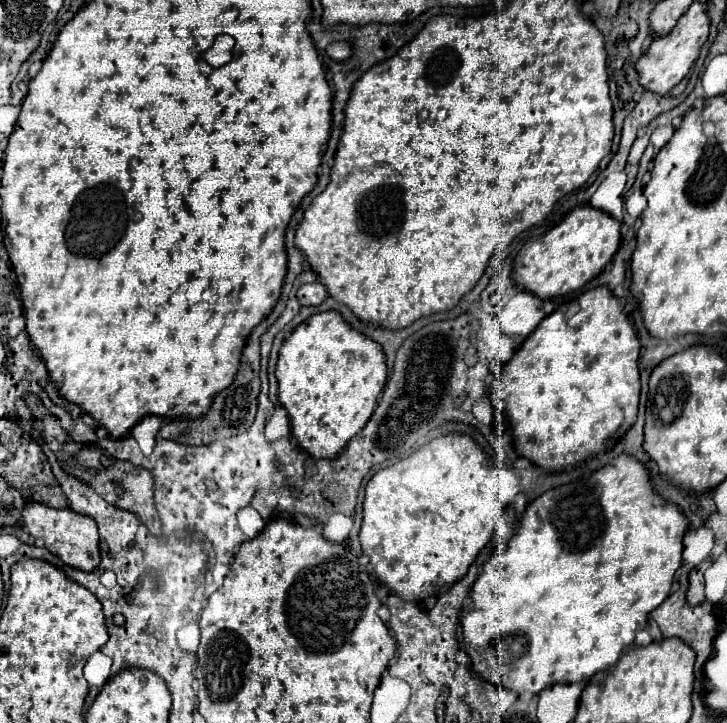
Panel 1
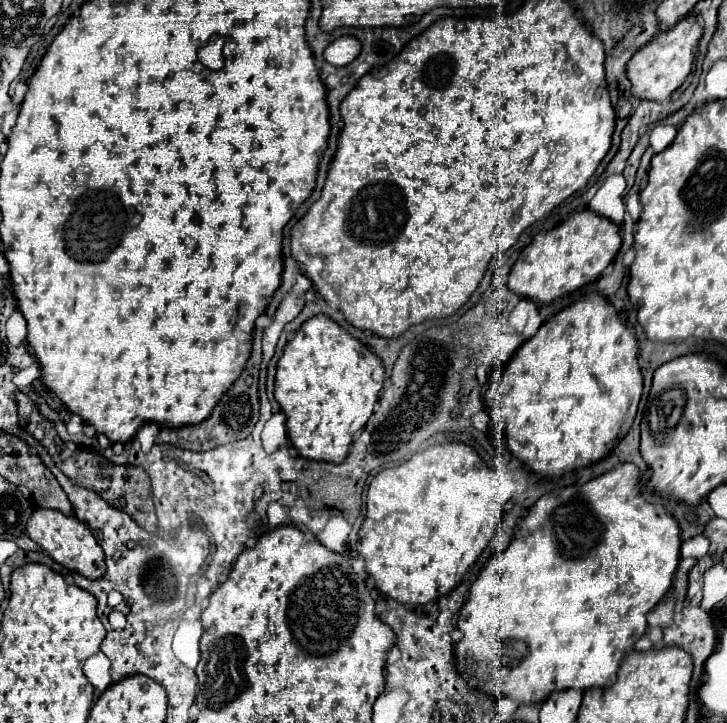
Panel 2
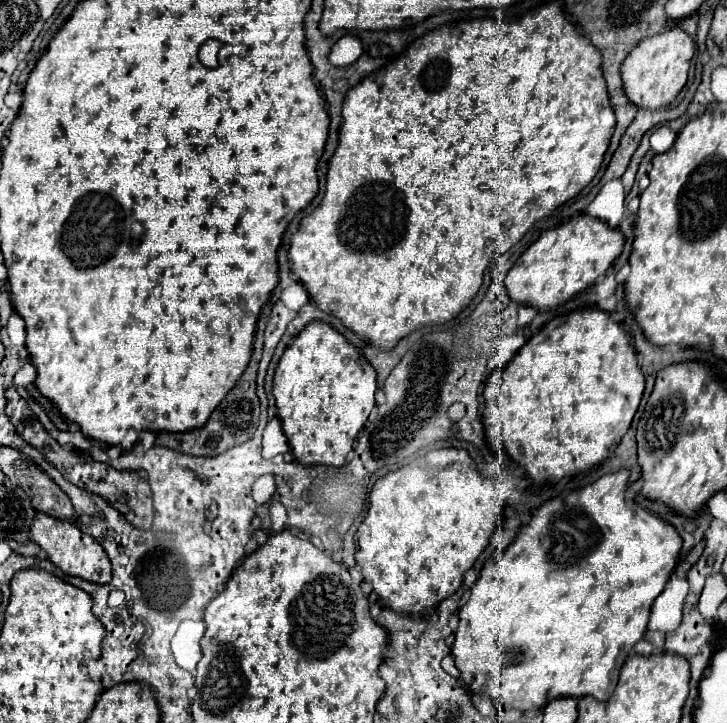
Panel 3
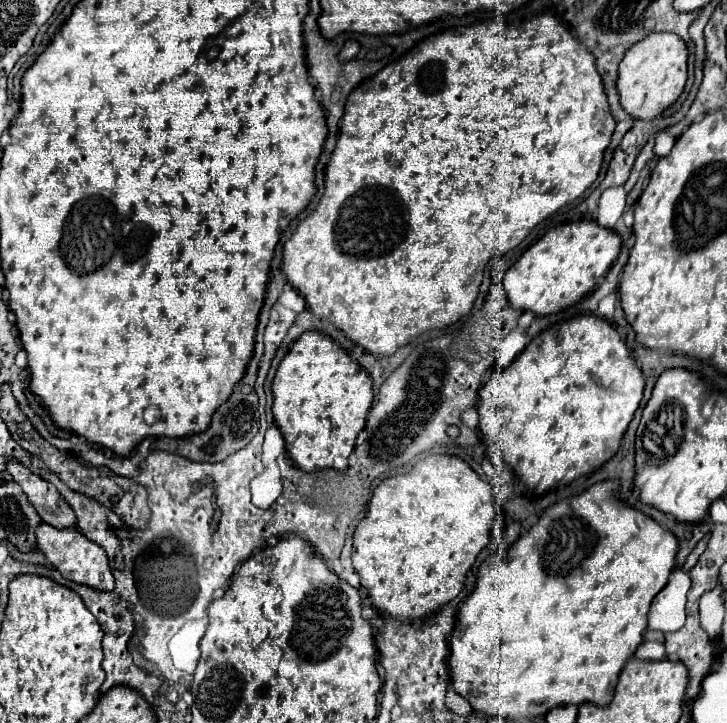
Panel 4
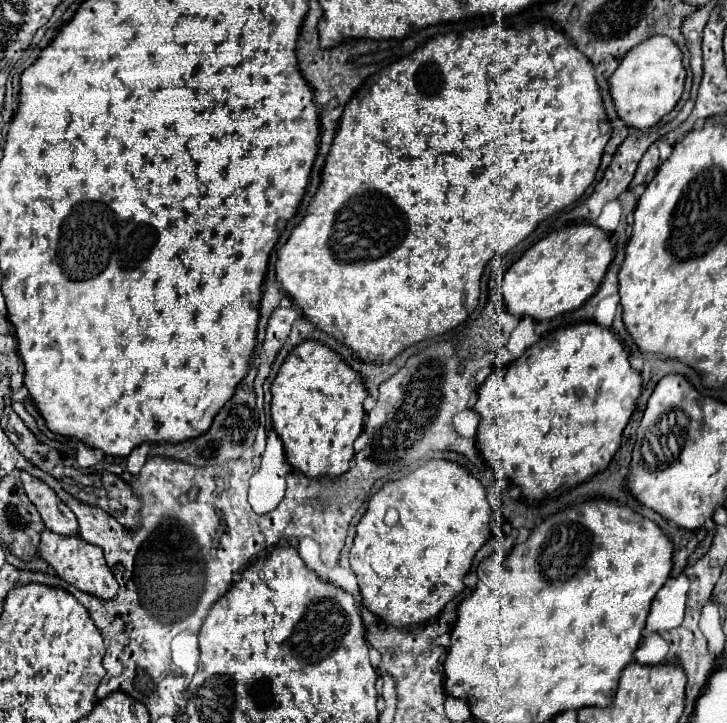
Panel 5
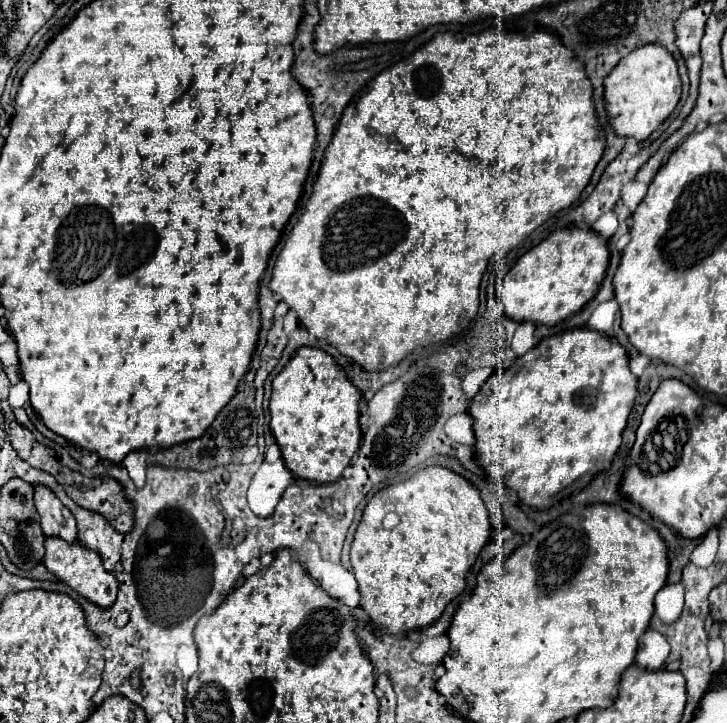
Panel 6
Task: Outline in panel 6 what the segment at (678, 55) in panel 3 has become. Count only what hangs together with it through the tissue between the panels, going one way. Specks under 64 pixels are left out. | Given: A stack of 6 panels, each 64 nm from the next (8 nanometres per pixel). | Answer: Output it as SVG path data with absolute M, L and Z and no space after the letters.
M644 44L632 50L604 80L604 98L610 120L620 136L646 140L676 108L682 94L682 80L676 58L662 44Z

